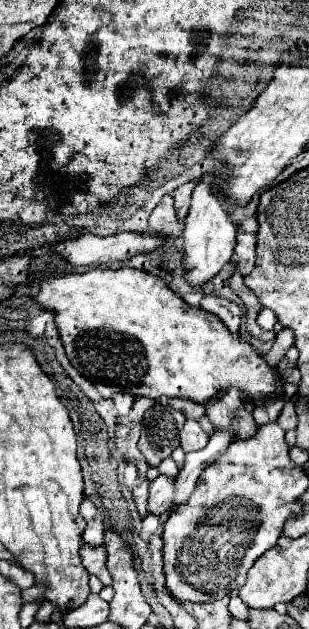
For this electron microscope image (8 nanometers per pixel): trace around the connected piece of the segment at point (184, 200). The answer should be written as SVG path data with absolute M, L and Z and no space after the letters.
M196 179L180 185L172 195L174 195L174 207L176 207L176 215L178 219L184 219L188 215L188 209L190 209L190 195L192 195L192 189L196 187Z

